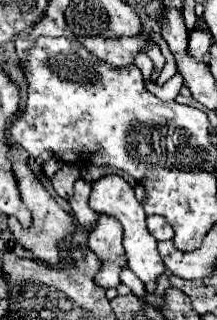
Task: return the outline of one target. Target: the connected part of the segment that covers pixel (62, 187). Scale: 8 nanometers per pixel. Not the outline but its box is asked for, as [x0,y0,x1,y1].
[51,164,79,200]

